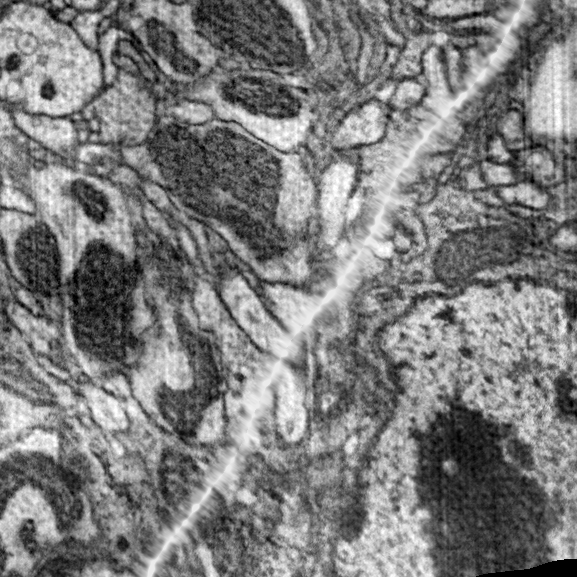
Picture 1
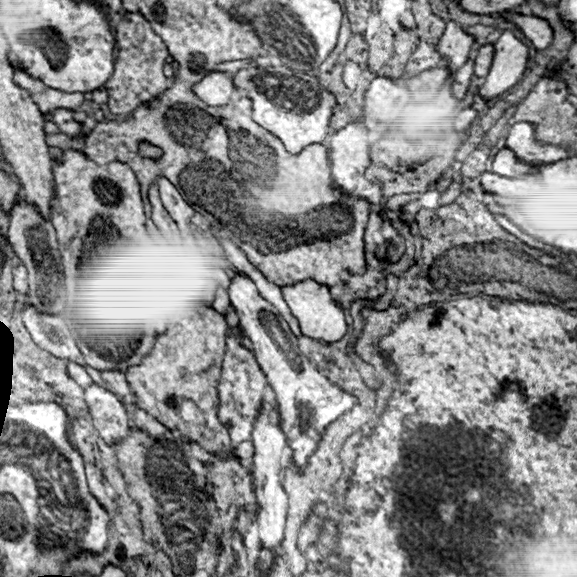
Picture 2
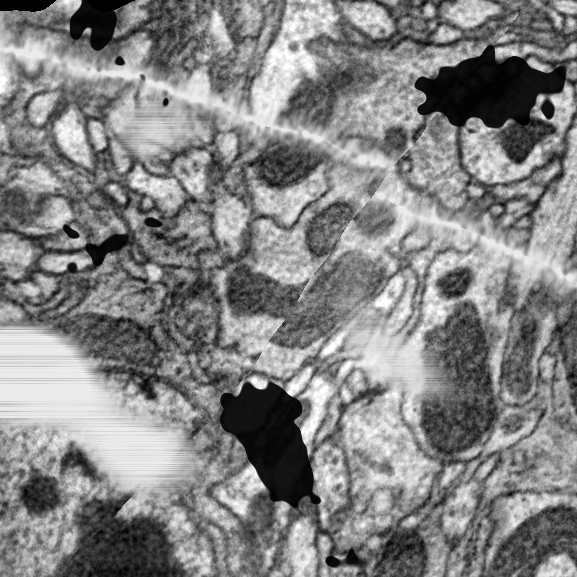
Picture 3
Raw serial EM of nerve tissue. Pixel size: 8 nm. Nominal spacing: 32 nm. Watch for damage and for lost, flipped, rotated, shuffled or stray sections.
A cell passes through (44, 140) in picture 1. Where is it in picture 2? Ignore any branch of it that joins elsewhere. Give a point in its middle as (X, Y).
(49, 100)

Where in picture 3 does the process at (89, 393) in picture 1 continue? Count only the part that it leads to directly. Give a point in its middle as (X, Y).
(458, 509)

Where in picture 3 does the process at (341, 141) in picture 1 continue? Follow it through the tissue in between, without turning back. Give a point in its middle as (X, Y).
(190, 168)

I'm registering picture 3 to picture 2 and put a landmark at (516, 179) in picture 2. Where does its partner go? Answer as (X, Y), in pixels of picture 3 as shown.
(68, 253)

